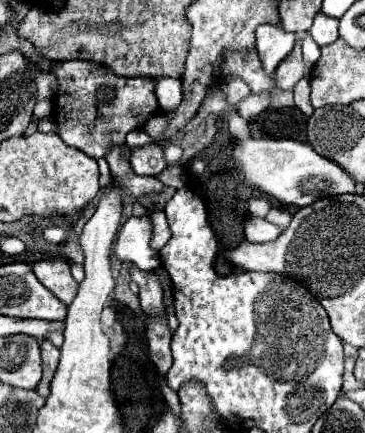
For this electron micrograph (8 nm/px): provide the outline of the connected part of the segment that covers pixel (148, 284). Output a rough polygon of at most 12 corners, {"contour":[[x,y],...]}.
{"contour":[[131,267],[139,287],[141,309],[147,315],[165,315],[161,285],[155,273]]}

